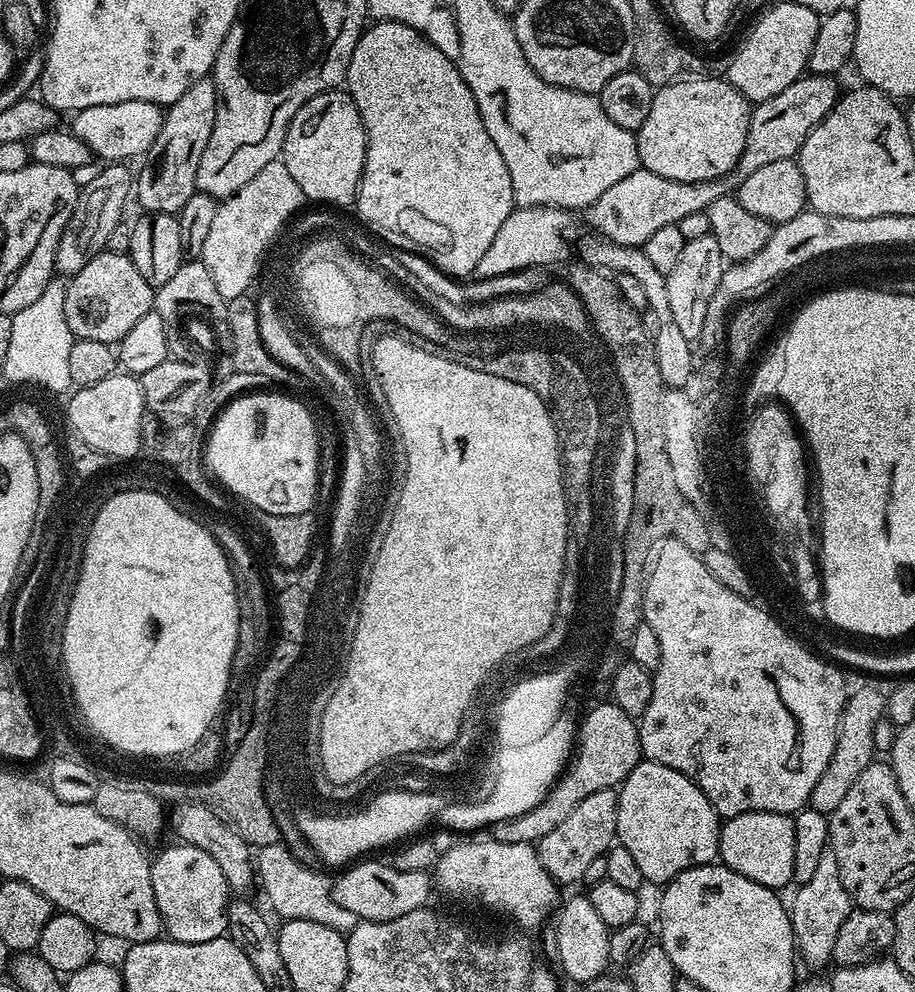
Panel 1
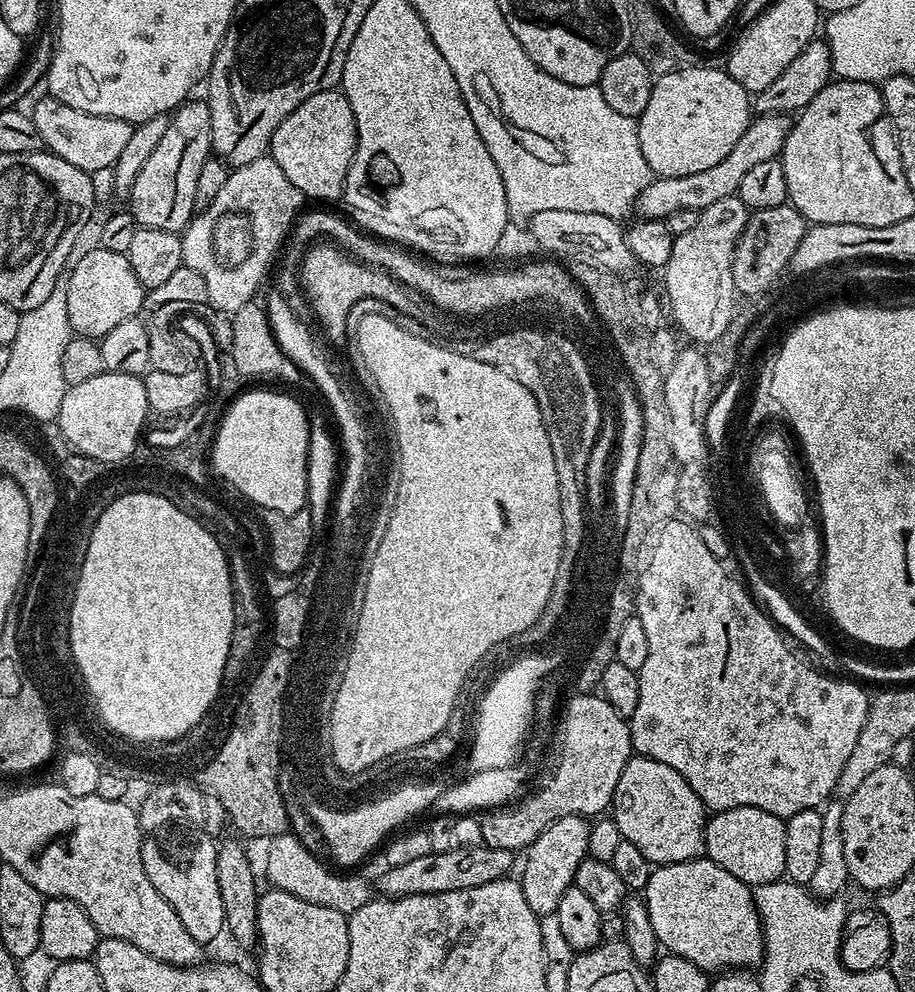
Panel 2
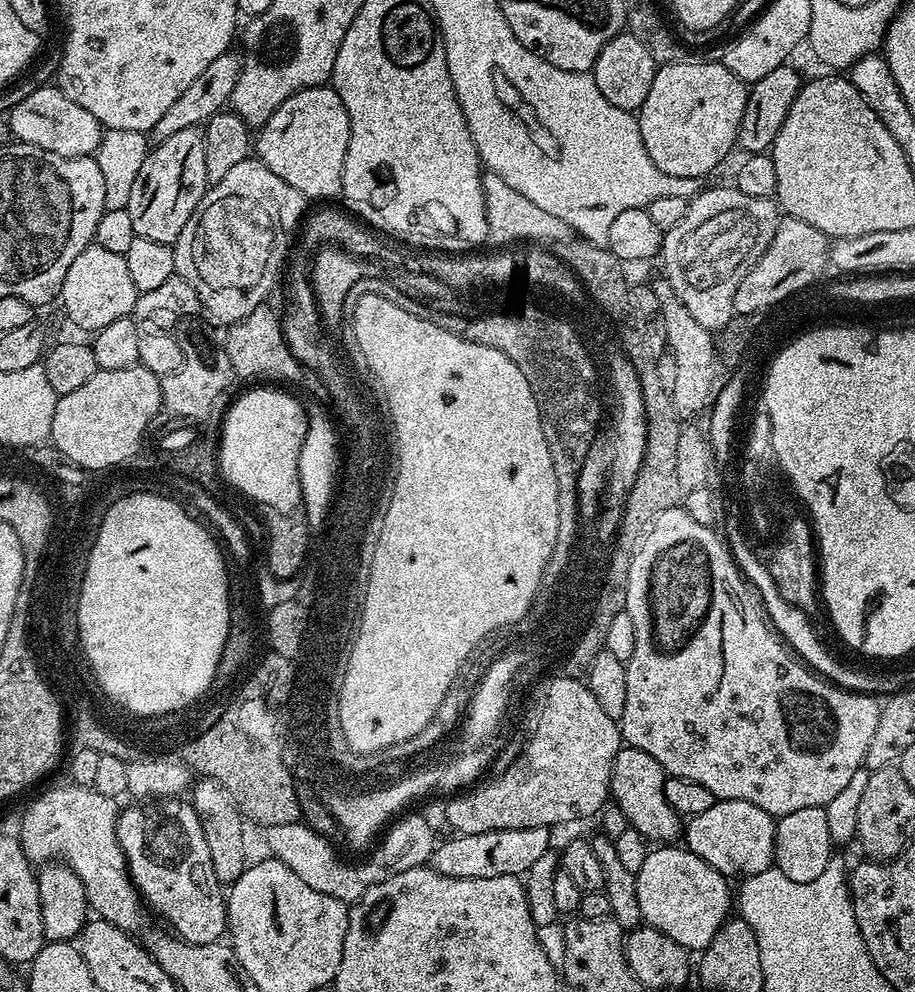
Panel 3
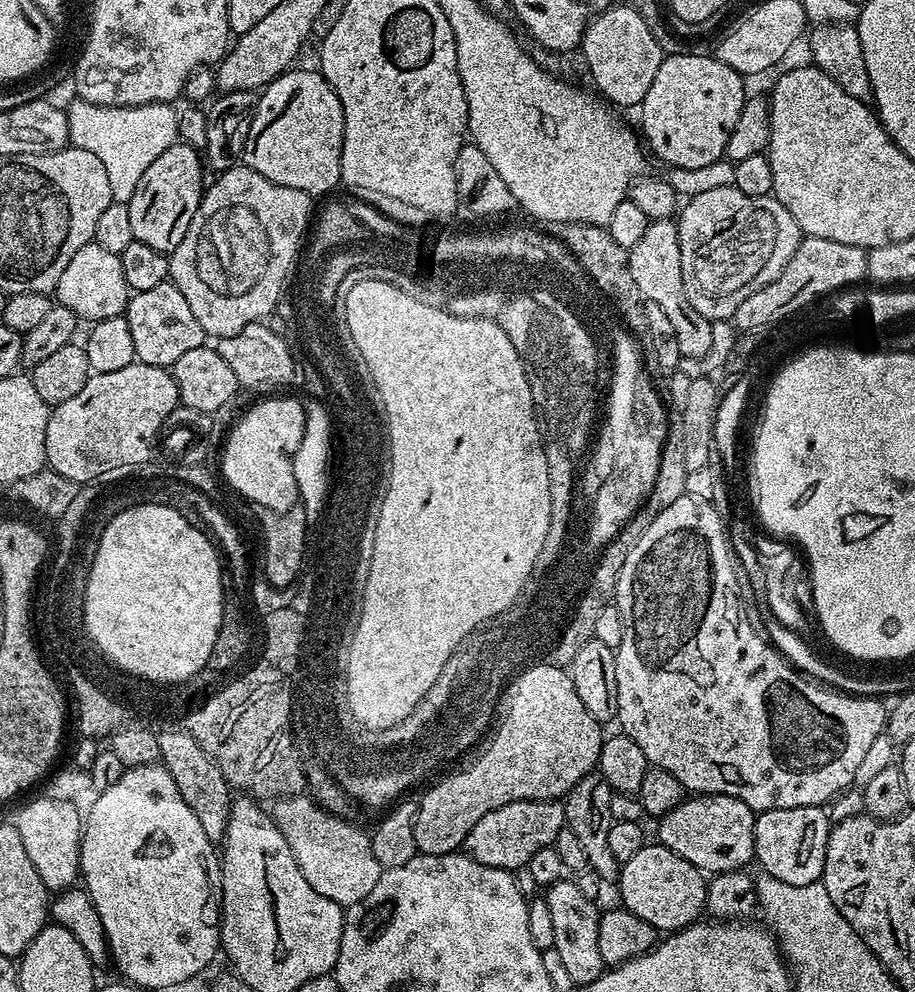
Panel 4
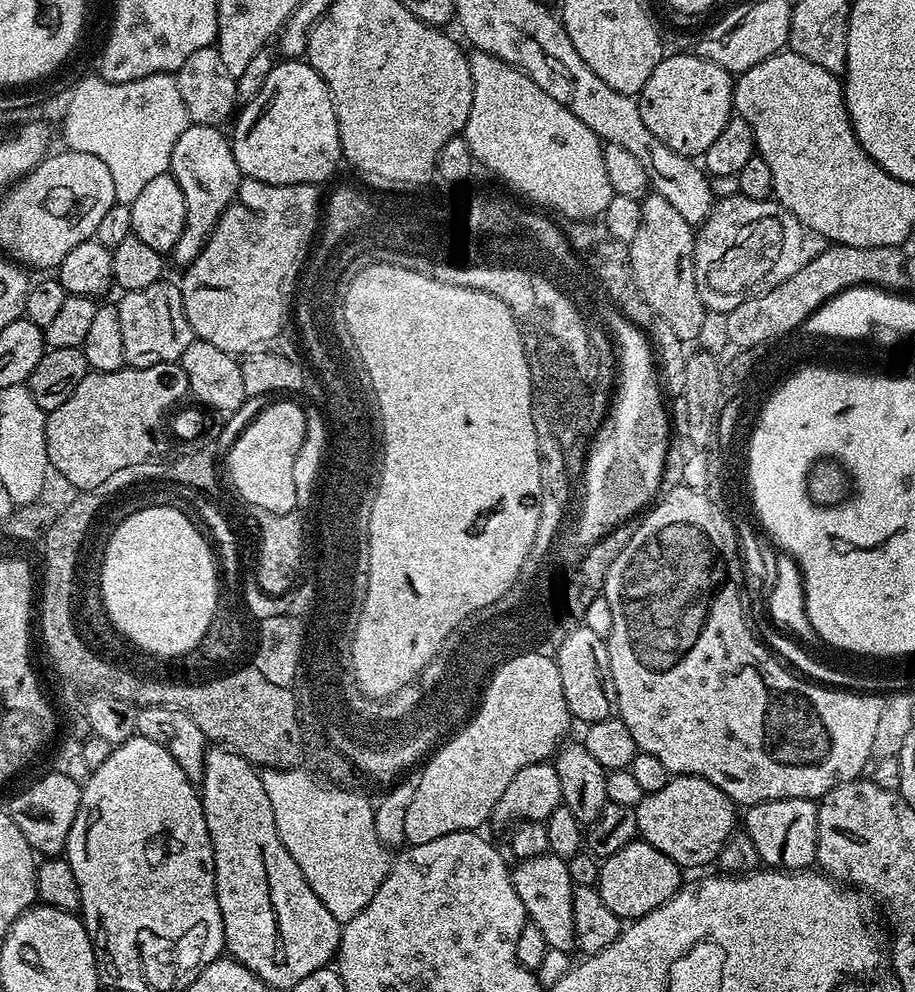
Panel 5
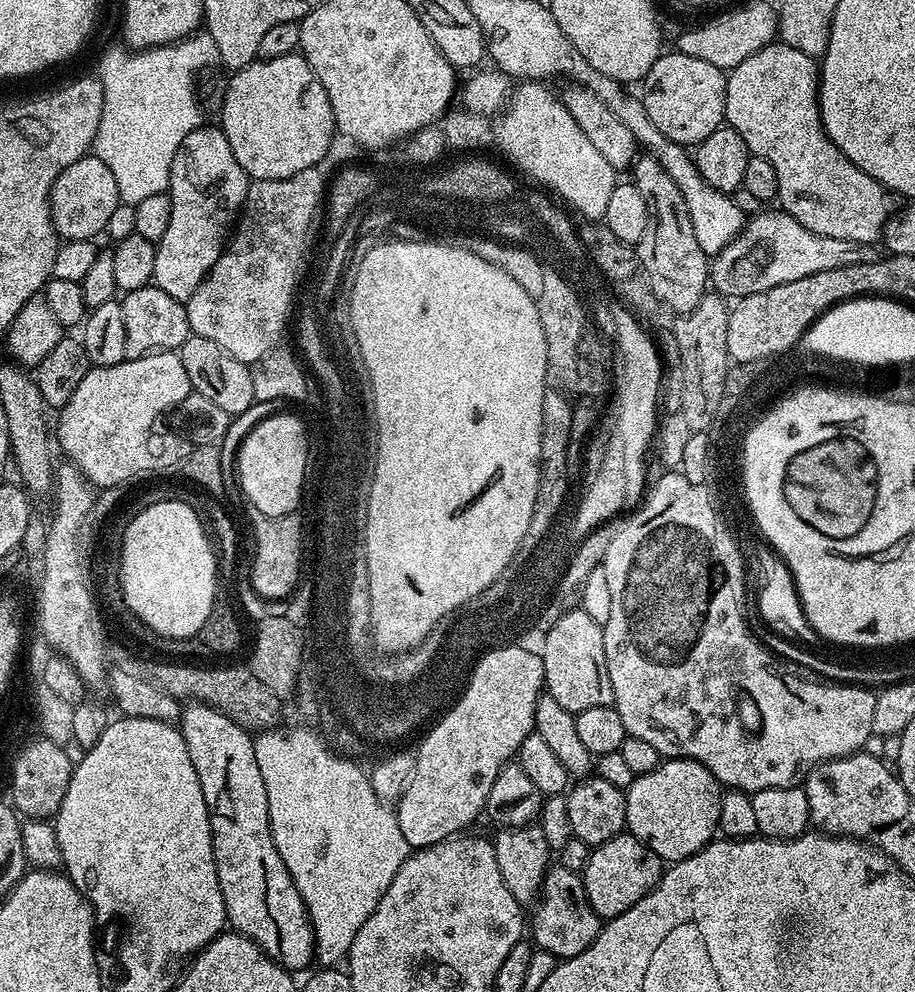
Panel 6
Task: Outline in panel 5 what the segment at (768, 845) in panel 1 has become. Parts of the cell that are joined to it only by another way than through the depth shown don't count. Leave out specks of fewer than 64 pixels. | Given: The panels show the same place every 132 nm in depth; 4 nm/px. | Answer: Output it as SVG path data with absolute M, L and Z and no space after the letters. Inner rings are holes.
M672 776L660 790L646 794L635 810L639 839L654 846L654 850L662 850L666 858L684 870L711 865L737 827L737 805L701 776Z

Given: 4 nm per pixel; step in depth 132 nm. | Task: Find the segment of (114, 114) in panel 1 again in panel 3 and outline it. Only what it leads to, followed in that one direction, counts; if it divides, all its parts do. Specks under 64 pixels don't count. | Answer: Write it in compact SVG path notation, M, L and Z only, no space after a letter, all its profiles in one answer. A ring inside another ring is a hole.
M45 86L24 94L17 99L7 113L9 133L19 143L38 146L50 154L58 154L66 158L92 156L100 149L100 140L105 129L90 114L90 110L82 110L78 102L70 102L66 94L56 86Z

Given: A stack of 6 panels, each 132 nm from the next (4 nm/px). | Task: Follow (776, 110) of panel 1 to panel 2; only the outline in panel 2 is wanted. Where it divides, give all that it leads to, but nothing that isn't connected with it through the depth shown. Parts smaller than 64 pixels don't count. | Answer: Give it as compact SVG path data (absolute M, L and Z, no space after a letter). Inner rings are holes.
M757 115L749 123L742 138L738 138L734 150L730 150L730 154L726 154L726 158L722 158L718 166L710 166L710 170L701 170L699 174L653 178L635 202L635 215L646 220L667 221L668 216L676 214L678 210L694 210L701 213L706 206L714 206L714 202L722 202L722 198L737 195L742 174L746 174L753 166L758 166L758 162L770 162L779 157L784 149L784 139L788 136L789 127L790 120L787 115Z

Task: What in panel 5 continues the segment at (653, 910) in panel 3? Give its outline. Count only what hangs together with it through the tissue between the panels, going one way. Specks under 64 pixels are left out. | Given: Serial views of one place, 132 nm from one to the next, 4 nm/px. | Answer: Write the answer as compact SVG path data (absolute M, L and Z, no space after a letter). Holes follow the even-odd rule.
M639 838L632 840L618 854L603 857L600 865L600 879L598 881L598 894L602 902L621 921L631 922L650 914L650 910L658 910L662 902L666 902L677 892L682 883L682 869L675 864L662 850L654 850L645 840Z

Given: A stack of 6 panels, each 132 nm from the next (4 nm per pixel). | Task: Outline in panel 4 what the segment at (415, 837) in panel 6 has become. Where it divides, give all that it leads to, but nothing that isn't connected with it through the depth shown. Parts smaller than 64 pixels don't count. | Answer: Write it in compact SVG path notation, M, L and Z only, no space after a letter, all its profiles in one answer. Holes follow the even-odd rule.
M536 662L525 667L519 675L511 681L510 687L507 689L508 713L505 714L504 721L497 726L496 733L493 734L492 741L488 744L488 749L469 768L464 768L461 772L452 772L449 776L442 777L424 797L419 797L416 805L416 821L414 822L414 846L419 855L446 854L447 852L457 851L463 845L464 839L470 834L470 830L474 830L474 825L481 818L486 818L486 814L490 814L490 810L498 810L498 806L506 806L515 800L560 800L568 795L568 791L574 785L582 782L582 778L593 775L594 769L599 765L600 751L604 745L605 738L605 733L600 732L600 728L602 728L601 721L593 718L590 710L586 710L586 706L582 706L582 698L578 698L578 690L574 690L574 682L568 677L567 671L562 668L556 668L553 664Z

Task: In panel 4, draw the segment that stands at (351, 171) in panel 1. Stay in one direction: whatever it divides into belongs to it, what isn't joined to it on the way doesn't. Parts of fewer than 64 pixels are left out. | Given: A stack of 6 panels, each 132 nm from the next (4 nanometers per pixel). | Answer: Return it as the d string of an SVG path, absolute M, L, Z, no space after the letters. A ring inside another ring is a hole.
M293 67L259 93L243 159L262 178L302 190L313 198L341 183L344 115L338 94L318 70Z

